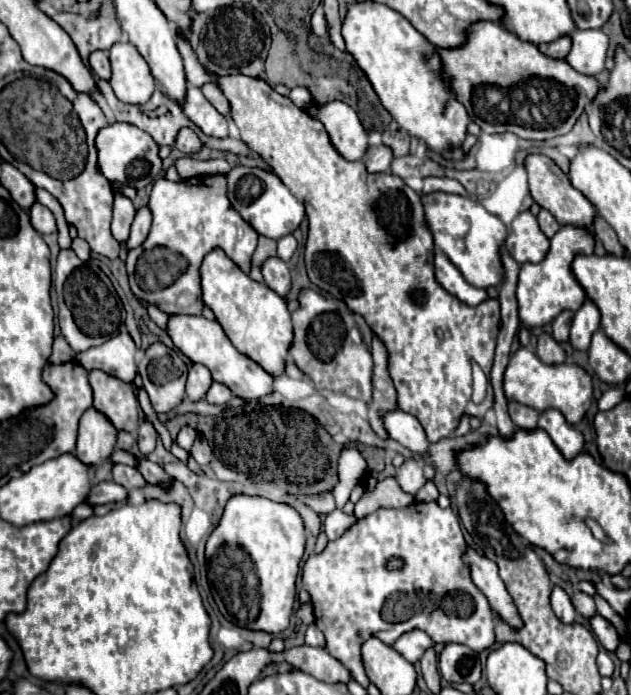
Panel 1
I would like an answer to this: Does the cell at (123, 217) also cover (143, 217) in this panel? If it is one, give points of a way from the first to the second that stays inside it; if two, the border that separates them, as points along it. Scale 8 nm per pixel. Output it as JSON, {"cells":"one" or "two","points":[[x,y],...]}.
{"cells":"two","points":[[126,243],[129,240],[130,230],[133,221],[135,220],[135,215],[137,214],[137,211]]}

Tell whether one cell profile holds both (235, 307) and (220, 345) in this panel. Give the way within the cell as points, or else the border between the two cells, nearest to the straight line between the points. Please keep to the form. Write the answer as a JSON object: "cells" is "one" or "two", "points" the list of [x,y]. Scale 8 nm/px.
{"cells":"two","points":[[215,320],[221,325],[225,335],[227,335],[237,351],[244,353],[249,359],[261,365],[265,371],[275,376]]}

